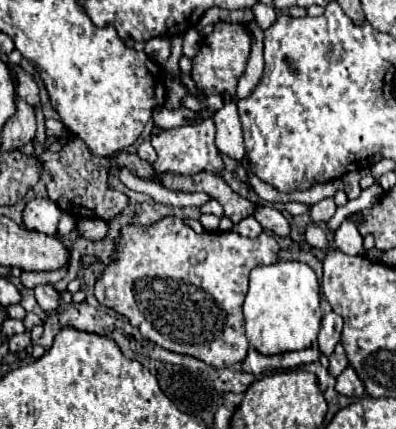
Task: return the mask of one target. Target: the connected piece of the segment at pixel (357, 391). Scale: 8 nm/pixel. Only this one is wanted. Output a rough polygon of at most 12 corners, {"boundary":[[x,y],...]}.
{"boundary":[[347,366],[335,390],[343,396],[363,398],[365,388],[355,370]]}

